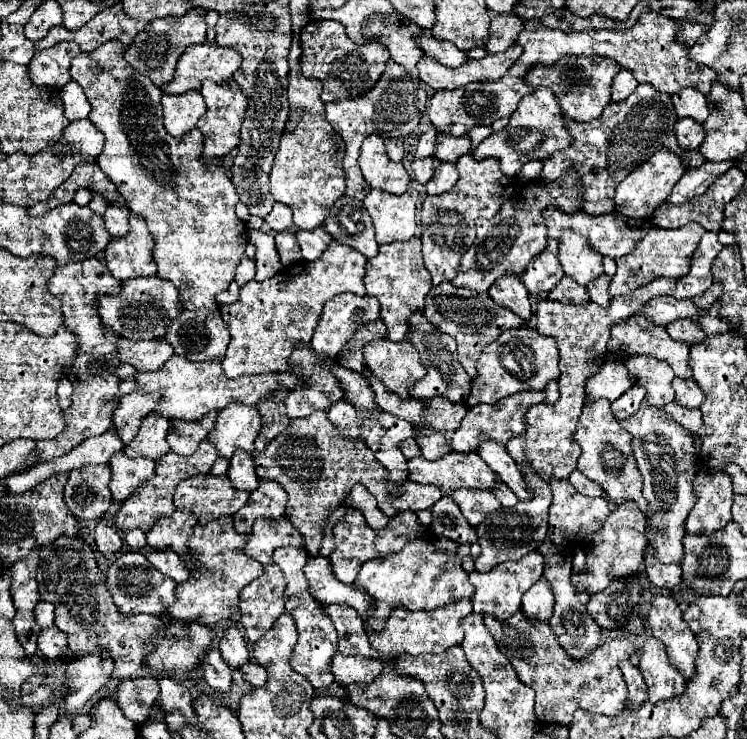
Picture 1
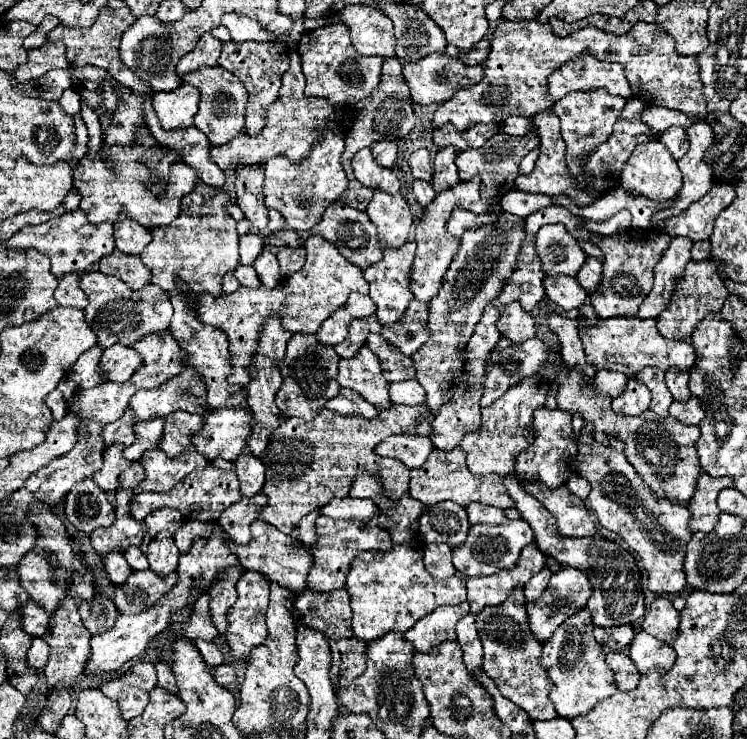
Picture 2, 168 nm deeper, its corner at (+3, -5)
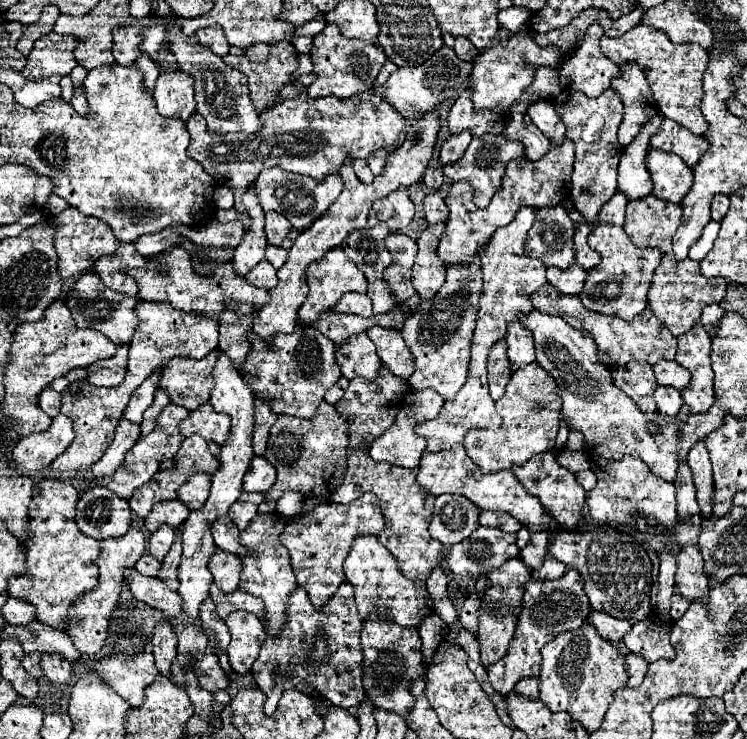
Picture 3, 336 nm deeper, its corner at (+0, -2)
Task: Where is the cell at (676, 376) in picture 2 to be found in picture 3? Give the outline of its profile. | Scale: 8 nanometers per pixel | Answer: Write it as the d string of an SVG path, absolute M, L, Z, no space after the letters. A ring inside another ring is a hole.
M659 361L659 363L655 363L653 371L655 371L655 377L657 377L659 385L675 387L677 391L687 387L687 383L691 381L689 371L683 369L681 365L677 365L675 361Z

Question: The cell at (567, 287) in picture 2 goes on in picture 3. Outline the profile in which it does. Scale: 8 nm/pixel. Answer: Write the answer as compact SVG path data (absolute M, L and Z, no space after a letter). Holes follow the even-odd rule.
M573 263L567 269L547 267L547 281L565 295L579 295L585 281L585 269L579 267L579 263Z

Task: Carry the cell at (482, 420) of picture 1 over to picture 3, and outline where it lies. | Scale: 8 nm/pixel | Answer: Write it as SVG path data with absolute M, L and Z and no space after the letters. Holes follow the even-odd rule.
M529 363L511 375L505 395L497 401L497 411L503 417L503 425L497 431L471 429L465 435L463 447L467 455L485 473L509 469L511 465L523 465L537 453L551 451L559 431L561 399L557 395L555 379L537 363Z

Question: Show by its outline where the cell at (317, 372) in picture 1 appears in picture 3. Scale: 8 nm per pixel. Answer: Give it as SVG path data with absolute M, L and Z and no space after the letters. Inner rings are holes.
M297 327L291 335L275 335L271 343L263 343L253 331L247 333L247 339L251 349L239 371L251 391L255 391L255 397L265 399L277 415L287 413L299 419L311 419L323 395L341 377L335 363L335 343L311 327Z

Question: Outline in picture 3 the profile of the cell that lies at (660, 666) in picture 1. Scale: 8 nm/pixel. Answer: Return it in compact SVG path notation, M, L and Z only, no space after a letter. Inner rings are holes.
M653 619L645 621L635 621L631 631L623 637L623 643L631 653L643 655L647 661L657 661L657 659L673 659L675 651L669 643L669 629Z

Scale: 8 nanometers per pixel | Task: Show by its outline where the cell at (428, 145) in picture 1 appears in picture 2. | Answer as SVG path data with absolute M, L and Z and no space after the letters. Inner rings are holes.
M426 148L416 150L408 158L408 166L410 166L410 172L414 174L414 178L420 178L420 180L432 178L432 160L430 160L430 152Z

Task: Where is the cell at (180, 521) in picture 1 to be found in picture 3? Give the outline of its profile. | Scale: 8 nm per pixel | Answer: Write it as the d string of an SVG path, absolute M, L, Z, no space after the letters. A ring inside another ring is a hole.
M161 501L161 503L155 503L151 513L145 517L145 529L149 533L155 533L161 525L169 525L169 527L175 529L175 527L183 525L187 515L189 515L189 509L183 503Z

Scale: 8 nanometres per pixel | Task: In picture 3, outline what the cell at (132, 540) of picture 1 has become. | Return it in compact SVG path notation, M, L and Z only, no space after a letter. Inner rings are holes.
M145 553L145 555L143 555L139 561L137 561L135 569L137 569L139 573L143 573L143 575L157 577L157 571L161 569L161 561L157 561L157 559L153 559L149 553Z

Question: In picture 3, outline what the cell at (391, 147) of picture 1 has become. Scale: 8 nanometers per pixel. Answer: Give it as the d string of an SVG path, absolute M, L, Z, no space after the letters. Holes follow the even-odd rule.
M381 149L381 151L377 151L375 155L371 155L371 157L367 159L367 163L369 163L373 175L379 175L379 173L383 171L383 167L385 167L385 157L387 157L387 151Z

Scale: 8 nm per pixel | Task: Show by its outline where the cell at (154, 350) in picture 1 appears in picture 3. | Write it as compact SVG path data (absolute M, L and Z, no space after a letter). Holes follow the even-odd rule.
M127 345L119 347L111 359L95 361L87 367L87 383L95 387L119 387L127 373Z

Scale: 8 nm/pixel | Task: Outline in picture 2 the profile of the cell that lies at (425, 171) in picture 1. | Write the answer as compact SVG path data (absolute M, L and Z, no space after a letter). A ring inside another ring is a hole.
M414 180L412 190L414 190L414 196L416 196L416 200L420 202L422 208L426 208L434 200L434 196L436 196L436 192L432 190L432 184L424 182L424 180Z

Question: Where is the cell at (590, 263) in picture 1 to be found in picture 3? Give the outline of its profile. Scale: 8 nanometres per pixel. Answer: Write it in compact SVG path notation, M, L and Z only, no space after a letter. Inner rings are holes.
M563 205L557 207L541 207L537 209L537 217L533 227L527 231L527 255L533 259L543 261L547 267L559 267L567 269L575 261L575 251L573 251L573 221L569 219L567 211Z

